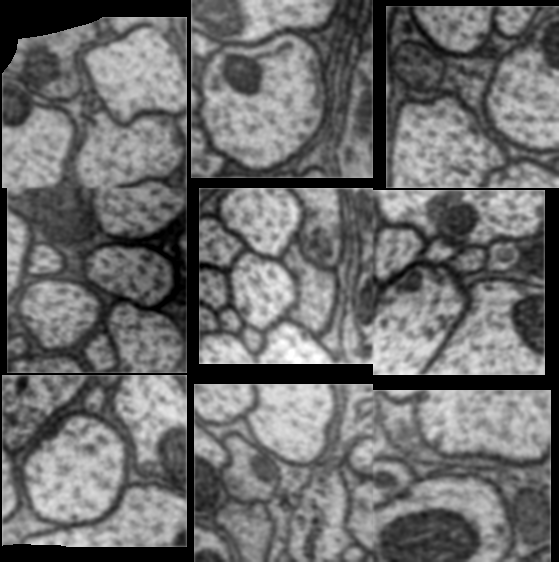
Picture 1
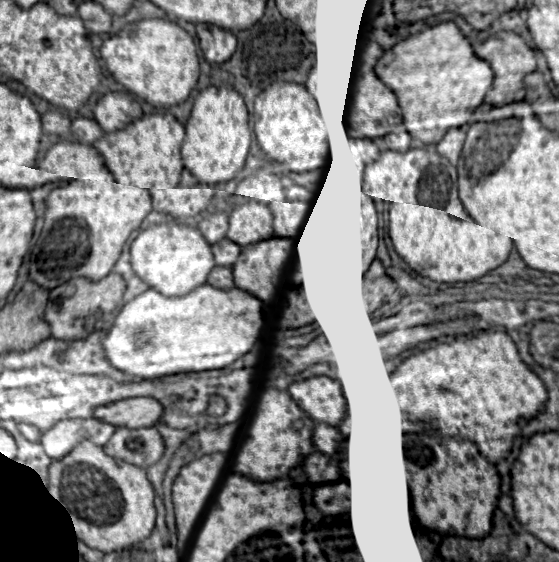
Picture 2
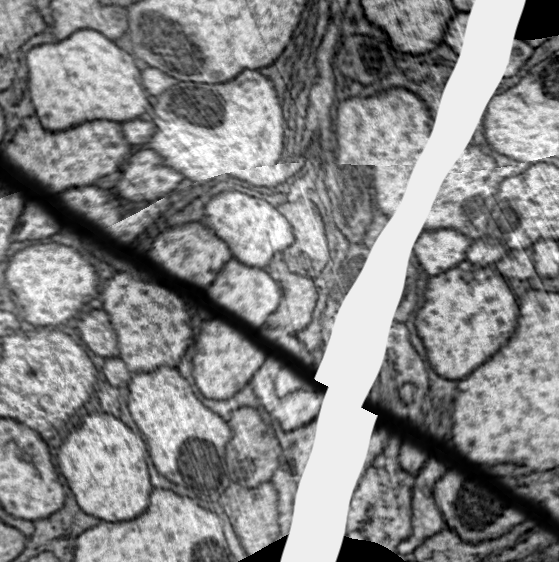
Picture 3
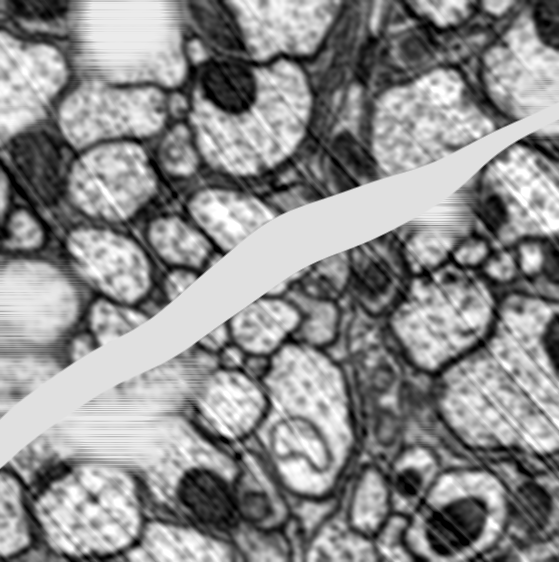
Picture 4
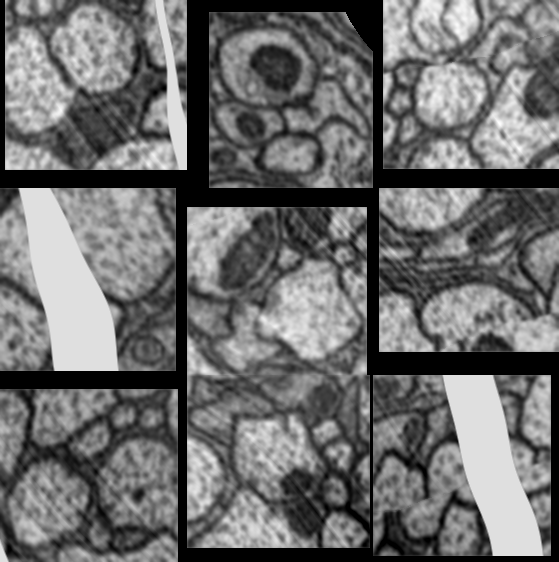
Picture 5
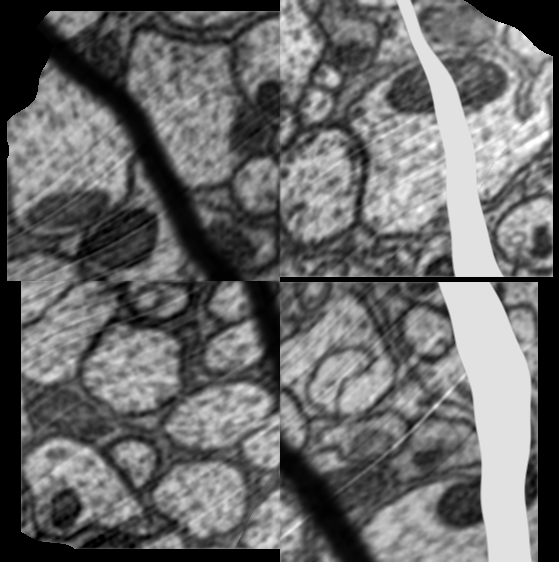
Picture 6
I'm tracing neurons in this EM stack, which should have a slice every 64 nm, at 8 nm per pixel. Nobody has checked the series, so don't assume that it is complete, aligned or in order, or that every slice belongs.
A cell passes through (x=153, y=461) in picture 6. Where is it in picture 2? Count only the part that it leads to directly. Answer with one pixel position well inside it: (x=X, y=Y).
(x=216, y=46)

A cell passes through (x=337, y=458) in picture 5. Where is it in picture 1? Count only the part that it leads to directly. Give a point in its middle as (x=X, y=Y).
(x=471, y=260)

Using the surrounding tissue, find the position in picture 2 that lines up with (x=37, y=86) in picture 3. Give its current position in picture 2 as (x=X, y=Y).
(x=412, y=46)

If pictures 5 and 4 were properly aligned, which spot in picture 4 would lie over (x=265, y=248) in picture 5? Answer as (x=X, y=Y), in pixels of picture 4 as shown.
(x=215, y=35)

